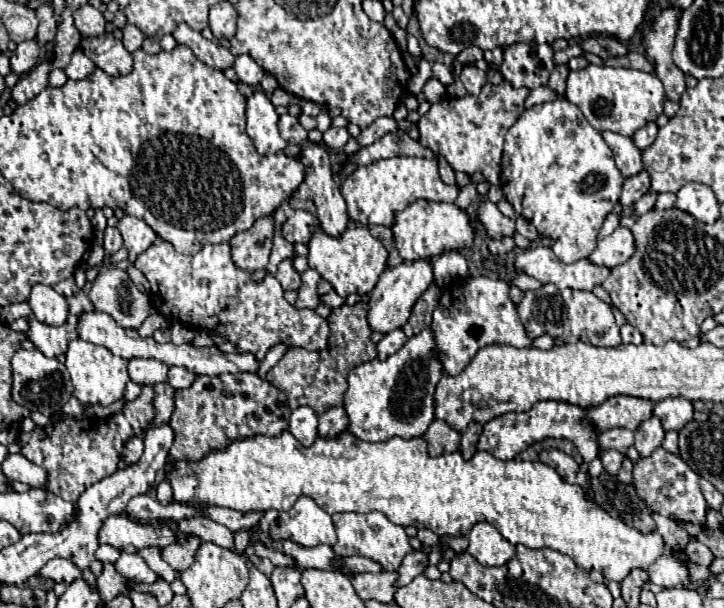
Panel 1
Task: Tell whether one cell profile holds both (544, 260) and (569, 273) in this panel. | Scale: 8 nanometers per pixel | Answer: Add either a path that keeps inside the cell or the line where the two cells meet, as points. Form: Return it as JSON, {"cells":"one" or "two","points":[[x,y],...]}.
{"cells":"one","points":[[556,272]]}

